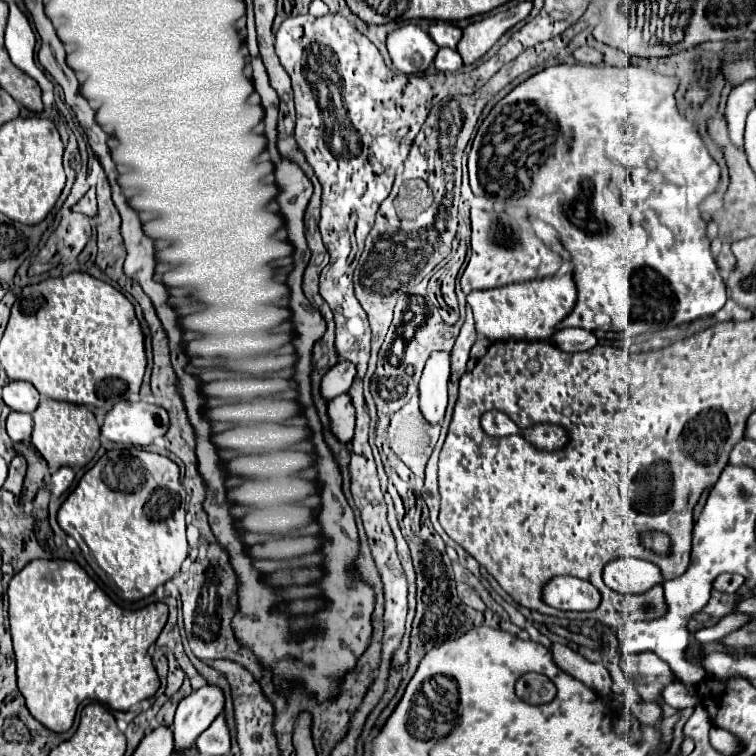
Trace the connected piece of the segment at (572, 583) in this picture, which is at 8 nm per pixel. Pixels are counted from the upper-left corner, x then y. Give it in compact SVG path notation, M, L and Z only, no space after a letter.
M555 576L543 586L543 602L557 610L595 610L599 606L599 590L579 578Z

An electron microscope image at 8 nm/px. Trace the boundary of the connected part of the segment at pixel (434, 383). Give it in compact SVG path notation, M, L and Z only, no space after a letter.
M431 352L421 382L419 382L419 406L427 422L441 424L447 408L447 384L451 376L451 352Z

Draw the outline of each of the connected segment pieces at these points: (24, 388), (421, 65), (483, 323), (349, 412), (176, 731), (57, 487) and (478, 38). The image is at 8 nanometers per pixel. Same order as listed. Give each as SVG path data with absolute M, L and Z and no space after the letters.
M9 382L3 388L3 402L15 412L35 412L39 404L39 392L27 382Z
M403 24L389 32L387 50L397 70L405 74L417 74L427 70L439 48L417 24Z
M571 274L467 294L467 304L475 314L475 328L505 328L505 340L549 340L557 324L573 310L575 300L577 290Z
M345 392L329 402L331 430L341 442L349 442L355 432L355 408L351 396Z
M203 686L191 696L183 698L177 706L175 722L173 722L173 736L175 736L175 750L187 752L187 748L195 746L195 740L209 724L221 714L223 710L223 694L219 688Z
M69 466L59 468L55 474L51 474L51 478L49 478L49 490L51 490L51 494L59 498L71 486L73 476L75 476L75 472Z
M521 2L505 12L493 14L479 22L473 22L463 28L463 36L457 44L457 52L463 58L463 64L477 62L509 28L523 20L531 10L531 2Z

